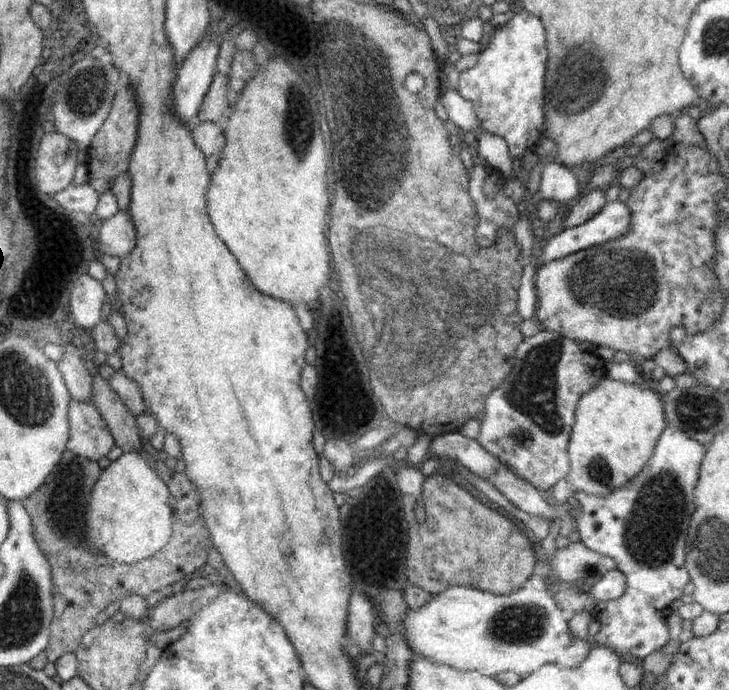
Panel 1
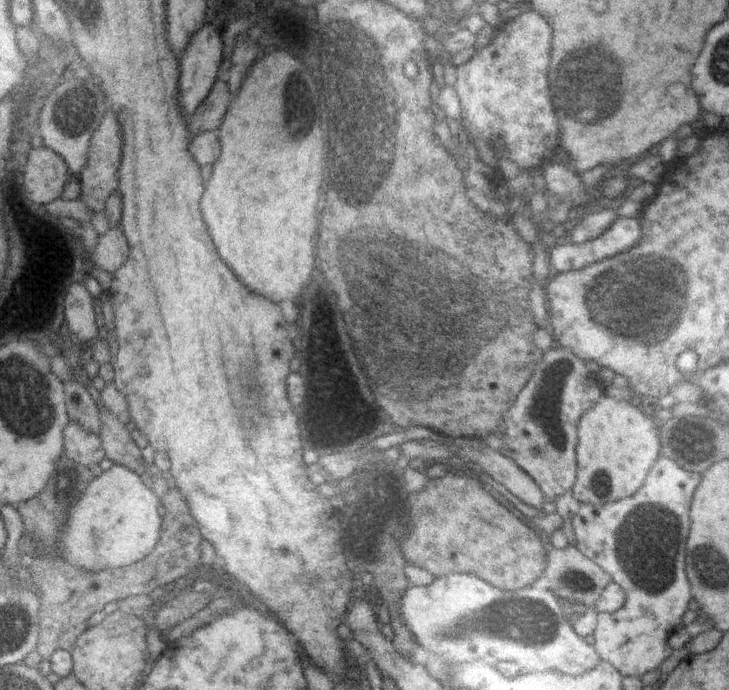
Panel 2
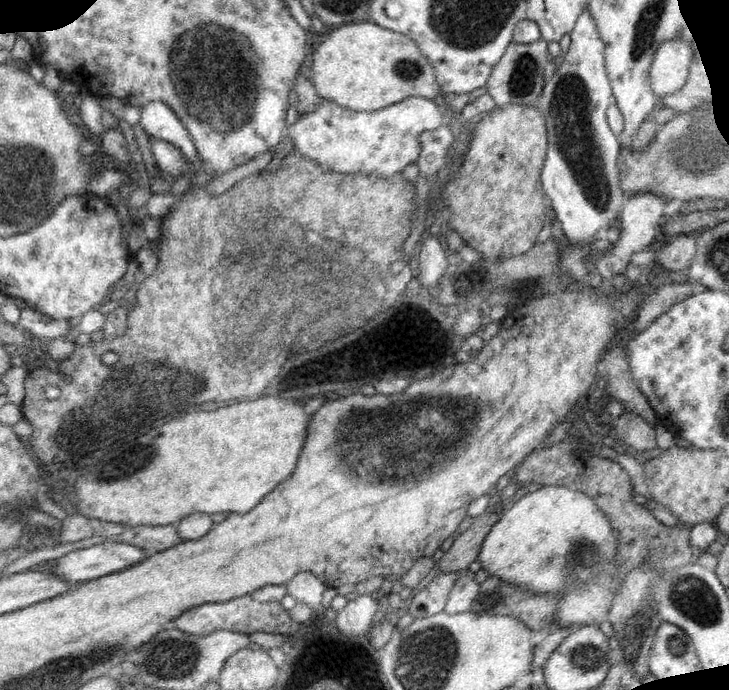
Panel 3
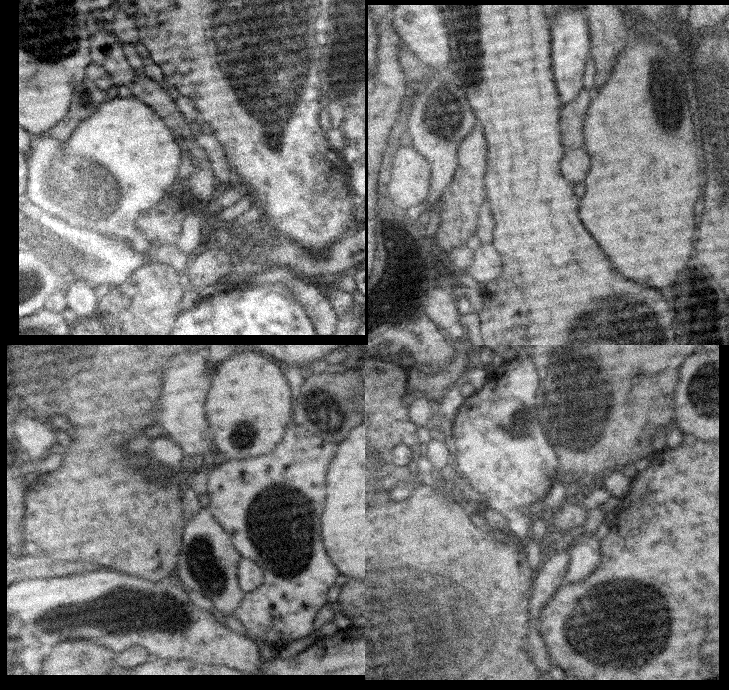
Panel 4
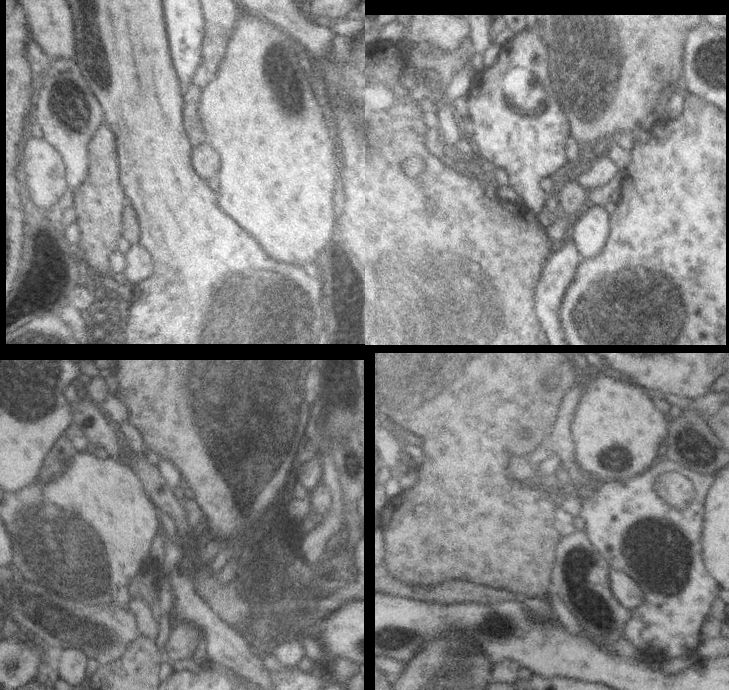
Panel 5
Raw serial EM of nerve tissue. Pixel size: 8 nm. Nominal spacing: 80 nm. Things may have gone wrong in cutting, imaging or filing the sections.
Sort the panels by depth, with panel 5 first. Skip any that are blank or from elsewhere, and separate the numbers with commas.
5, 4, 3, 2, 1

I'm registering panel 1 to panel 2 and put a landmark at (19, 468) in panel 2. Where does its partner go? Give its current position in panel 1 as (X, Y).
(21, 458)

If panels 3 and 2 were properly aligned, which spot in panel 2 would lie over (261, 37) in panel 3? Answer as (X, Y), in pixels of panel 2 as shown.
(661, 358)

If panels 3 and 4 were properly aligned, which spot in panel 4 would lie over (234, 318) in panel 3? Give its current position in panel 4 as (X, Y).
(405, 588)

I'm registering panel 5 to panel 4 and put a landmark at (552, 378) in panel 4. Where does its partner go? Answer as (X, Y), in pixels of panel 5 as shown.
(559, 47)

